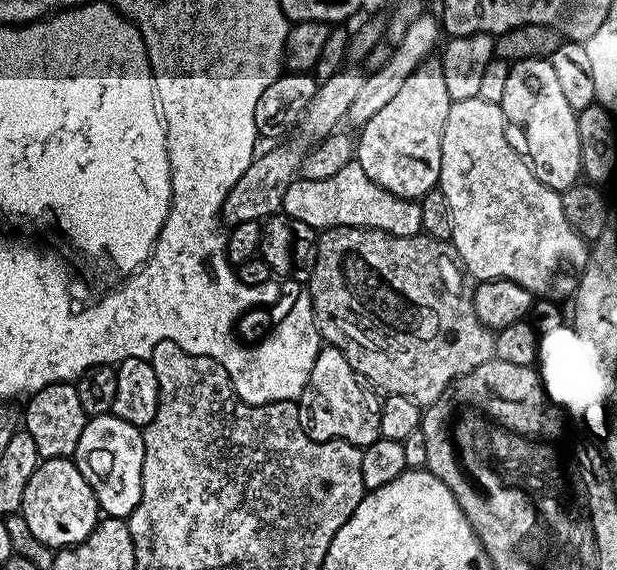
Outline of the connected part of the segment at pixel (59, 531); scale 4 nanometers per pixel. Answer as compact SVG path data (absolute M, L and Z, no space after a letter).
M70 457L42 459L39 462L28 481L28 489L24 489L24 501L20 514L24 517L24 521L28 521L32 533L36 533L36 537L40 537L40 541L44 541L49 547L55 549L72 547L74 544L84 541L88 537L88 533L92 533L92 529L100 521L100 508L94 491L88 485L88 481L84 481L77 463Z

